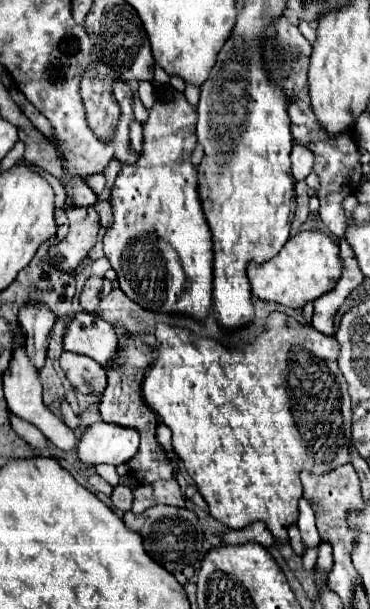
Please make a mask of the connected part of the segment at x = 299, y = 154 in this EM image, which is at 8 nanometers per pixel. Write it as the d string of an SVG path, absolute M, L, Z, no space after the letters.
M293 143L293 151L291 151L291 165L293 165L293 177L299 181L299 179L305 179L311 169L313 169L313 159L315 155L311 153L309 147L301 145L301 143Z

